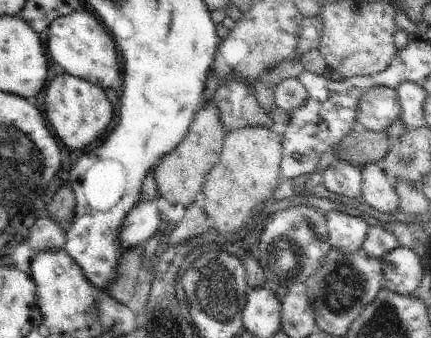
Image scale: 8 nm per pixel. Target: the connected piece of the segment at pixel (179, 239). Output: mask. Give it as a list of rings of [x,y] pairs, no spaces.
[[[193,201],[186,207],[186,211],[181,221],[177,222],[170,234],[168,244],[177,246],[183,244],[195,236],[201,236],[207,232],[207,214],[202,208],[202,202]]]

